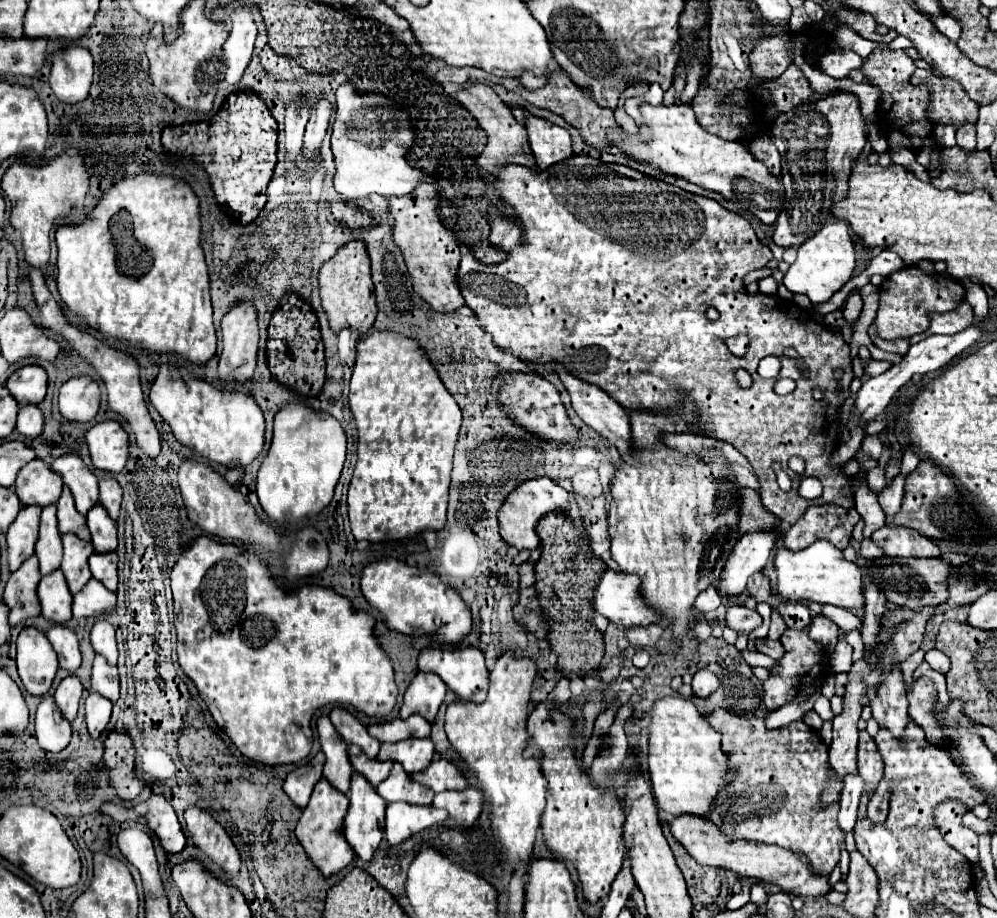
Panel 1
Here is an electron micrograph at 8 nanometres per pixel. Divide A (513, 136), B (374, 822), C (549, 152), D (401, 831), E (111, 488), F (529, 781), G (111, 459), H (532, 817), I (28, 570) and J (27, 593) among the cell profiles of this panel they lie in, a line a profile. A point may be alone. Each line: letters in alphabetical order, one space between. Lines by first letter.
A
B
C
D
E
F H
G
I J

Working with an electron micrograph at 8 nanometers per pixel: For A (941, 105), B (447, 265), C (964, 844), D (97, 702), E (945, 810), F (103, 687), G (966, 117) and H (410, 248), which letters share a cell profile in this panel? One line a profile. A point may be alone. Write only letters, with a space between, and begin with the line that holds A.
A G
B H
C E
D
F

